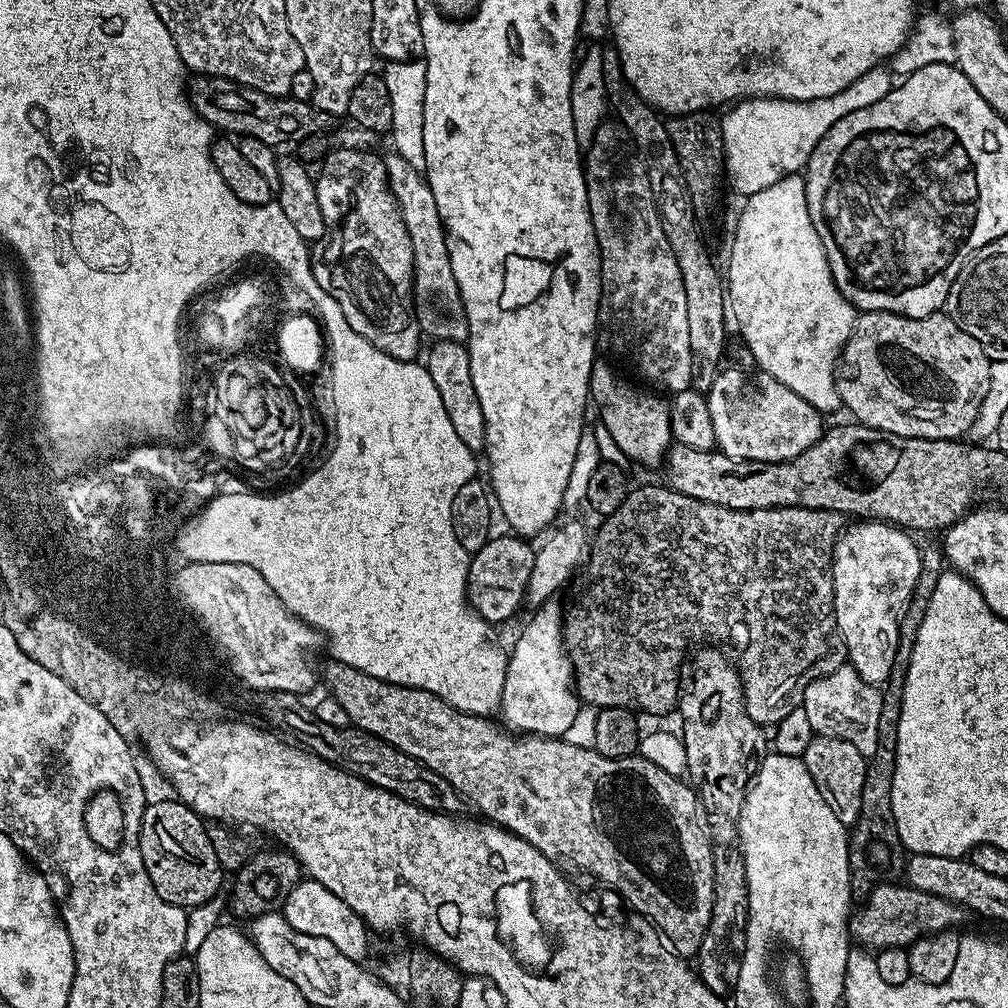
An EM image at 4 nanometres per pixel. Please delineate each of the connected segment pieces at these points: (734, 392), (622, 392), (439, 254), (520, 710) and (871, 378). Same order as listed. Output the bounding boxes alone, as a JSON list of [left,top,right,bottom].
[[706,367,826,462],[588,362,674,464],[383,154,468,340],[498,602,582,738],[836,312,990,440]]

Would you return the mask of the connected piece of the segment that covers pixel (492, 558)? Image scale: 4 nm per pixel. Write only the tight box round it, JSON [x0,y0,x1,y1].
[468,534,537,626]

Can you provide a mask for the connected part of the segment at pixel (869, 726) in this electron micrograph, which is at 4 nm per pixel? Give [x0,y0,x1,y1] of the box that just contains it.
[802,662,882,758]

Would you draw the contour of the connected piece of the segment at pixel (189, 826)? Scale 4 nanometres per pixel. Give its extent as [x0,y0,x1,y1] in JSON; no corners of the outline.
[140,799,226,910]

